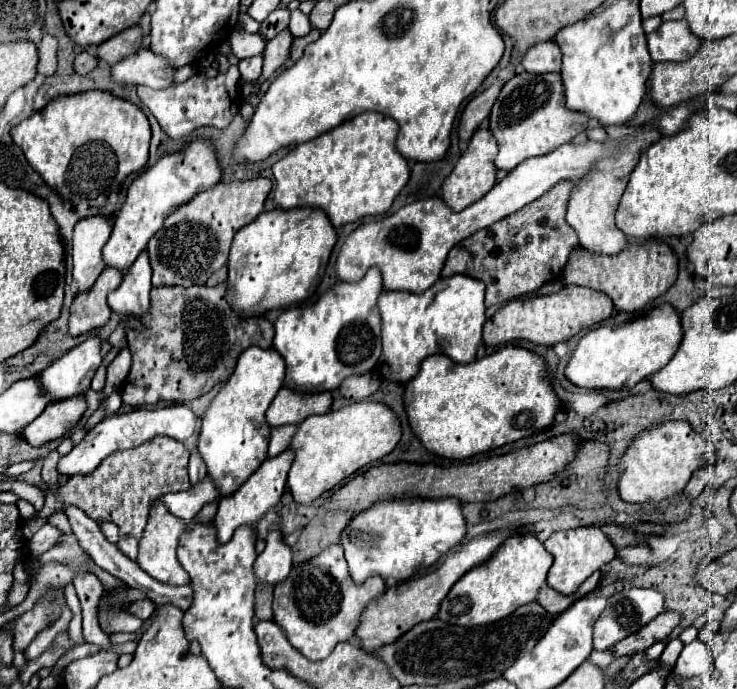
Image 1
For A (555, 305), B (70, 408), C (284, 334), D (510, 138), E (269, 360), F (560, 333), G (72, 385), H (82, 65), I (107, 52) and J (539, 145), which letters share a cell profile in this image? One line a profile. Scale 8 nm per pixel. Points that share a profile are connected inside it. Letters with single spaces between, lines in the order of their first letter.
A F
B
C
D J
E
G
H
I

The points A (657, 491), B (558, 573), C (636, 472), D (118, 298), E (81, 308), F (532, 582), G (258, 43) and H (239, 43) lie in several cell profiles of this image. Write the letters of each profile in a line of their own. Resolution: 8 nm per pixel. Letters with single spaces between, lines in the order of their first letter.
A C
B
D
E
F
G H

